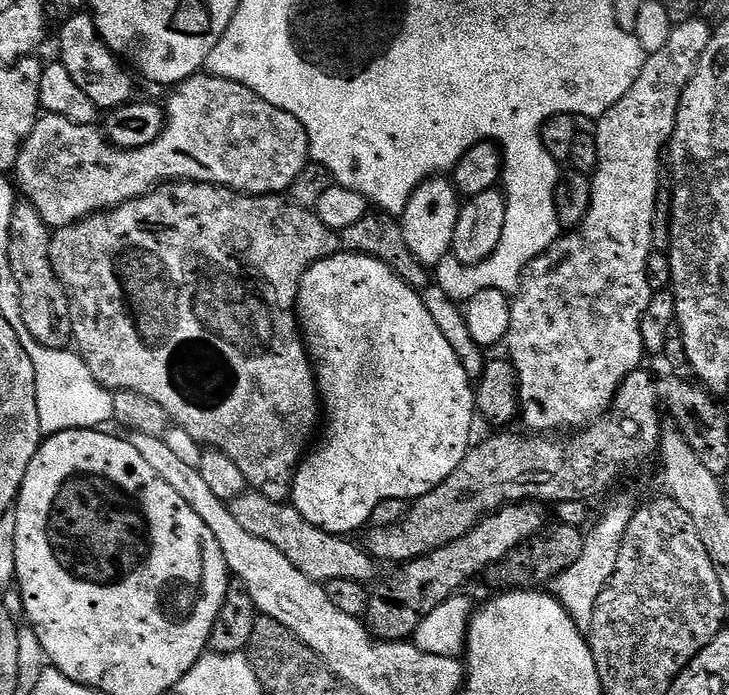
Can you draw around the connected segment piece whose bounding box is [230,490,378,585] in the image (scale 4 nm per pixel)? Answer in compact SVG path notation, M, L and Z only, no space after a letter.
M249 490L231 501L230 507L242 530L247 530L254 538L262 538L262 542L270 542L274 550L282 550L282 554L286 554L286 558L290 558L290 562L294 562L294 566L306 574L306 578L317 582L353 580L362 585L367 585L368 580L377 579L377 561L359 543L351 544L351 539L336 536L306 522L306 518L302 518L291 503L271 500L260 492Z

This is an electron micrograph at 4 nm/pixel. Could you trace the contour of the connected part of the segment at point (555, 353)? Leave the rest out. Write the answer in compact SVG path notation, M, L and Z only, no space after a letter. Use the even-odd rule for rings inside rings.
M690 18L686 22L675 25L670 34L670 39L666 42L666 46L662 46L662 50L651 53L645 59L638 78L634 78L634 86L630 86L630 90L626 90L624 97L610 110L606 110L604 116L599 117L595 121L596 129L594 129L594 135L598 146L598 166L596 171L591 173L590 176L592 181L590 210L580 225L571 229L567 234L561 235L547 252L543 252L538 258L529 260L526 270L522 274L520 291L515 293L512 300L506 345L508 344L509 352L507 352L507 355L512 361L512 368L516 372L516 377L520 383L518 389L520 394L519 415L522 420L524 416L524 424L528 427L525 429L529 433L560 434L563 433L560 432L563 428L568 428L567 430L583 430L588 425L596 423L611 408L612 401L616 398L616 391L620 388L621 382L631 372L637 371L643 365L640 363L646 359L646 353L642 346L640 319L642 314L646 314L646 306L650 306L650 298L653 293L650 282L646 282L646 262L650 258L652 251L654 251L652 233L656 226L656 201L661 199L662 196L662 192L660 192L660 164L662 168L662 157L665 155L674 134L674 126L678 118L678 106L680 105L682 94L686 90L690 78L694 78L698 62L702 58L702 54L706 50L706 46L713 34L710 24L708 28L707 22L700 19Z

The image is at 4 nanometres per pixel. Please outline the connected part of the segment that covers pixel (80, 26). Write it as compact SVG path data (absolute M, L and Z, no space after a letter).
M80 10L69 16L59 27L59 63L66 66L70 78L74 78L74 83L89 96L90 102L94 102L100 110L121 108L123 104L129 103L134 96L133 73L125 67L120 57L110 50L110 46L106 46L106 42L100 37L100 31L96 28L95 19L87 11Z

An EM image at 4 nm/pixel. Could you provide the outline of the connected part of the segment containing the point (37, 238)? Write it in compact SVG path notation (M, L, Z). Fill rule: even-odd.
M27 202L17 203L13 210L13 221L10 225L10 265L17 276L19 293L22 298L22 319L30 330L30 335L42 346L47 348L68 348L73 343L72 334L72 306L68 302L68 293L64 291L60 280L54 274L54 266L50 262L50 242L53 229L48 227L43 218L34 210L34 206Z

